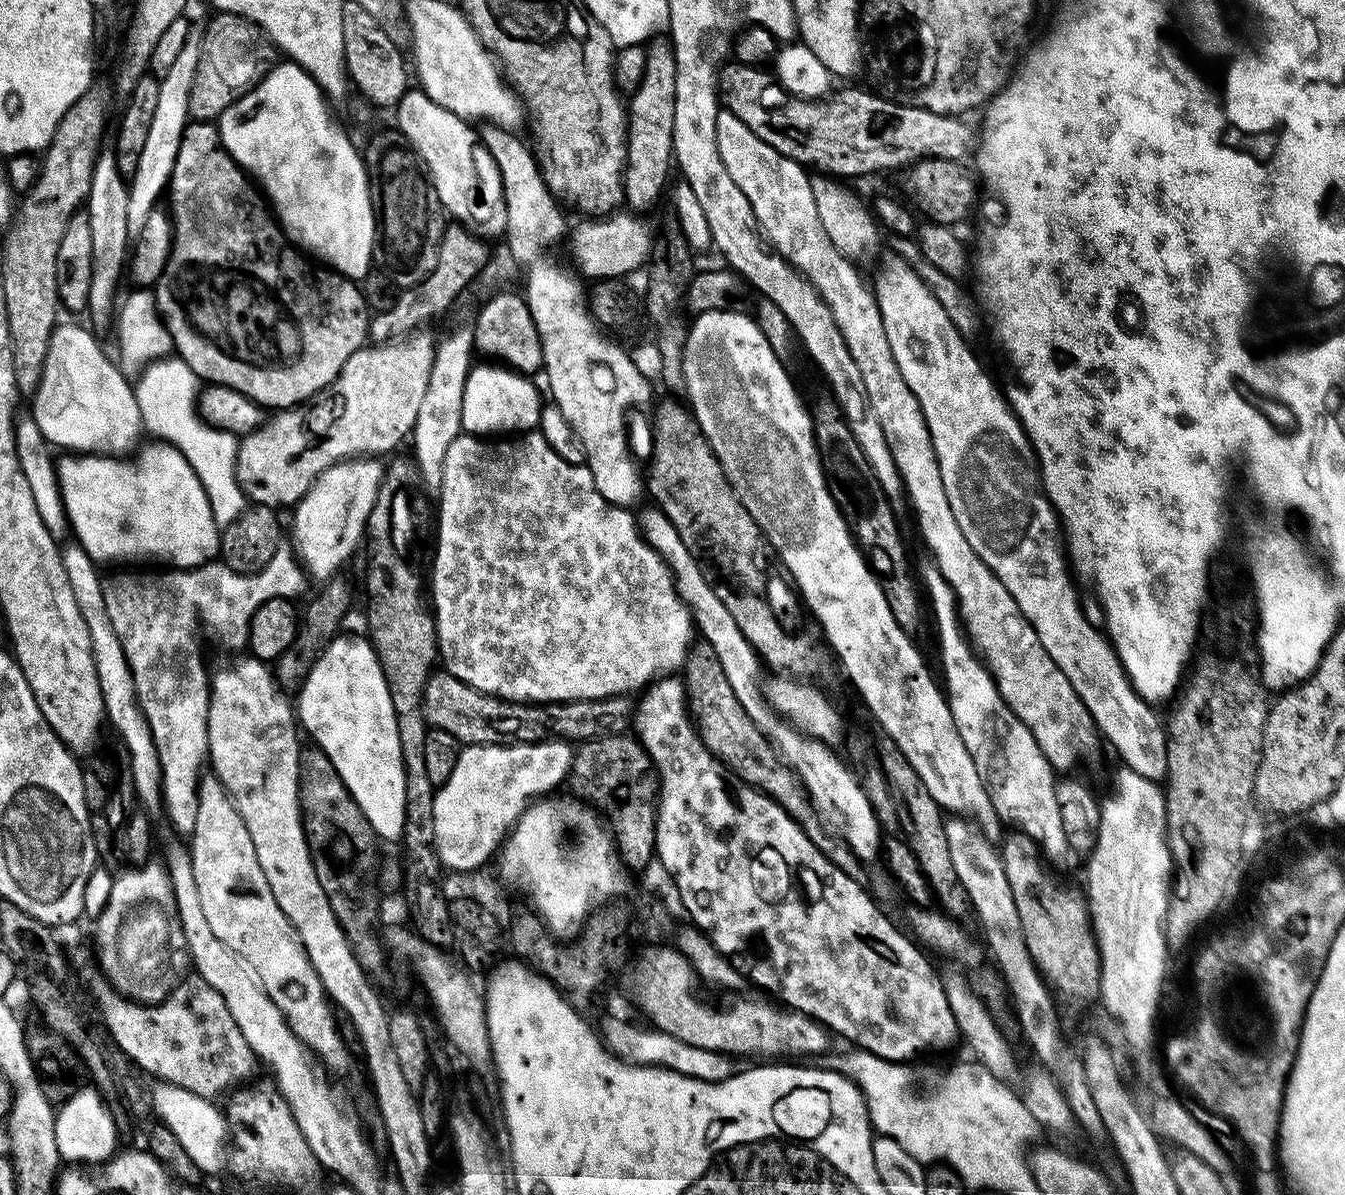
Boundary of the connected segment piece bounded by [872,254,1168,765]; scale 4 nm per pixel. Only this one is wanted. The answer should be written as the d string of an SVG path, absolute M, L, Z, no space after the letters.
M898 254L891 255L884 262L882 276L872 284L873 296L875 296L882 314L883 328L886 330L887 342L890 344L891 353L894 354L895 364L903 376L903 381L906 382L907 388L918 398L919 406L923 411L924 421L926 421L928 432L931 435L932 448L935 450L936 461L941 470L946 498L950 502L950 510L954 510L954 518L958 522L958 526L962 526L962 534L966 534L966 542L970 542L970 546L974 546L974 554L978 554L978 558L982 558L982 562L986 562L988 569L1000 579L1002 586L1006 586L1006 590L1010 590L1014 602L1018 602L1018 610L1022 610L1022 614L1030 622L1030 626L1034 626L1034 630L1038 634L1046 654L1050 654L1050 658L1056 663L1058 670L1062 670L1062 674L1066 674L1066 678L1070 678L1070 686L1074 686L1078 698L1092 716L1092 721L1096 723L1099 735L1103 739L1105 736L1112 743L1112 748L1121 756L1121 761L1127 765L1136 764L1143 760L1167 760L1168 737L1165 725L1162 723L1162 720L1160 724L1159 718L1156 717L1157 709L1149 704L1147 700L1142 699L1132 689L1128 675L1124 673L1122 662L1118 658L1116 651L1114 651L1107 635L1099 627L1096 629L1084 617L1084 608L1080 605L1080 596L1076 593L1076 584L1072 581L1073 573L1070 571L1070 564L1066 559L1066 548L1062 543L1062 525L1058 519L1056 509L1052 507L1052 501L1048 499L1042 487L1042 476L1038 471L1038 457L1033 449L1032 441L1028 439L1028 433L1024 431L1023 423L1018 419L1018 416L1015 416L1014 413L1008 410L993 380L986 374L967 345L969 344L967 339L954 326L951 318L946 314L945 308L938 302L937 296L933 294L928 284L919 276L919 271L904 257Z

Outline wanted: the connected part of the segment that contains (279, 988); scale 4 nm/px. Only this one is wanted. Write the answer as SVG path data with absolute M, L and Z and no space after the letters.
M208 774L201 779L199 798L196 821L190 826L190 851L194 879L202 900L202 911L206 914L210 930L214 930L214 938L226 942L230 950L234 950L250 965L262 982L268 997L275 1002L280 1013L292 1027L292 1032L303 1041L309 1052L318 1057L319 1063L333 1073L342 1071L351 1062L352 1056L340 1037L340 1028L336 1025L337 1013L298 934L292 929L292 923L288 921L286 914L282 914L270 890L270 882L266 882L266 874L262 874L262 866L258 866L258 854L254 854L254 842L250 838L250 830L246 830L246 822L242 822L231 796L215 775Z

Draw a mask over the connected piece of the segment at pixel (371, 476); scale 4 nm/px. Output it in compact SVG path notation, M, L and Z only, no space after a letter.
M352 458L347 462L327 468L312 484L312 489L295 505L296 512L296 546L304 558L306 572L319 582L327 582L341 571L340 563L348 560L356 552L356 547L362 544L366 536L368 519L376 505L380 493L380 484L384 480L385 465L376 458Z

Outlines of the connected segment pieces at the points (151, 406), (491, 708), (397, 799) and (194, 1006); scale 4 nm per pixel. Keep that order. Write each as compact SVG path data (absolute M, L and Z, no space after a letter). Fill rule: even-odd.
M165 358L149 364L139 377L139 380L140 385L137 383L134 391L136 394L136 407L140 413L143 427L147 431L149 428L156 435L153 437L157 441L172 444L173 447L177 448L184 455L186 462L190 462L194 474L198 474L202 486L206 490L217 525L225 526L234 523L246 508L246 493L236 480L236 450L238 440L230 432L224 432L221 428L213 428L198 411L197 376L190 370L190 366L186 366L184 360L179 358Z
M436 670L426 682L424 716L435 731L437 728L437 733L452 736L464 746L470 744L542 744L547 740L585 742L627 733L634 708L626 701L627 699L624 698L613 698L605 701L581 700L570 705L516 704L512 700L499 700L496 696L474 690L466 682L454 678L449 672Z
M337 635L335 640L328 643L323 654L317 658L310 670L310 674L304 680L303 688L299 689L298 695L295 697L294 711L298 717L299 727L303 731L305 728L312 735L312 740L316 743L313 745L323 752L324 757L330 760L334 770L338 770L338 778L342 778L342 782L346 786L346 790L350 790L354 802L358 802L362 814L366 814L366 822L370 822L370 826L375 830L377 837L384 842L387 842L387 840L399 841L404 835L404 820L407 818L407 776L404 769L404 759L402 758L402 746L398 738L398 722L394 714L394 702L390 698L390 690L386 686L386 678L382 674L382 666L378 662L376 652L373 650L371 643L367 639L359 640L356 636L344 635Z
M202 979L202 984L188 984L188 988L178 985L167 1001L161 1005L148 1006L145 1012L136 1012L136 1007L124 1008L124 1004L116 1004L112 1000L110 1002L111 1008L116 1008L116 1012L112 1012L112 1020L102 1022L103 1027L134 1063L152 1074L157 1074L156 1078L165 1083L174 1083L200 1097L214 1100L225 1091L226 1094L251 1081L248 1079L256 1072L258 1058L250 1050L245 1035L238 1029L238 1024L227 1009L222 996L205 979ZM136 1024L140 1024L140 1028L144 1028L144 1032L152 1036L148 1044L140 1044L140 1032L136 1032Z

